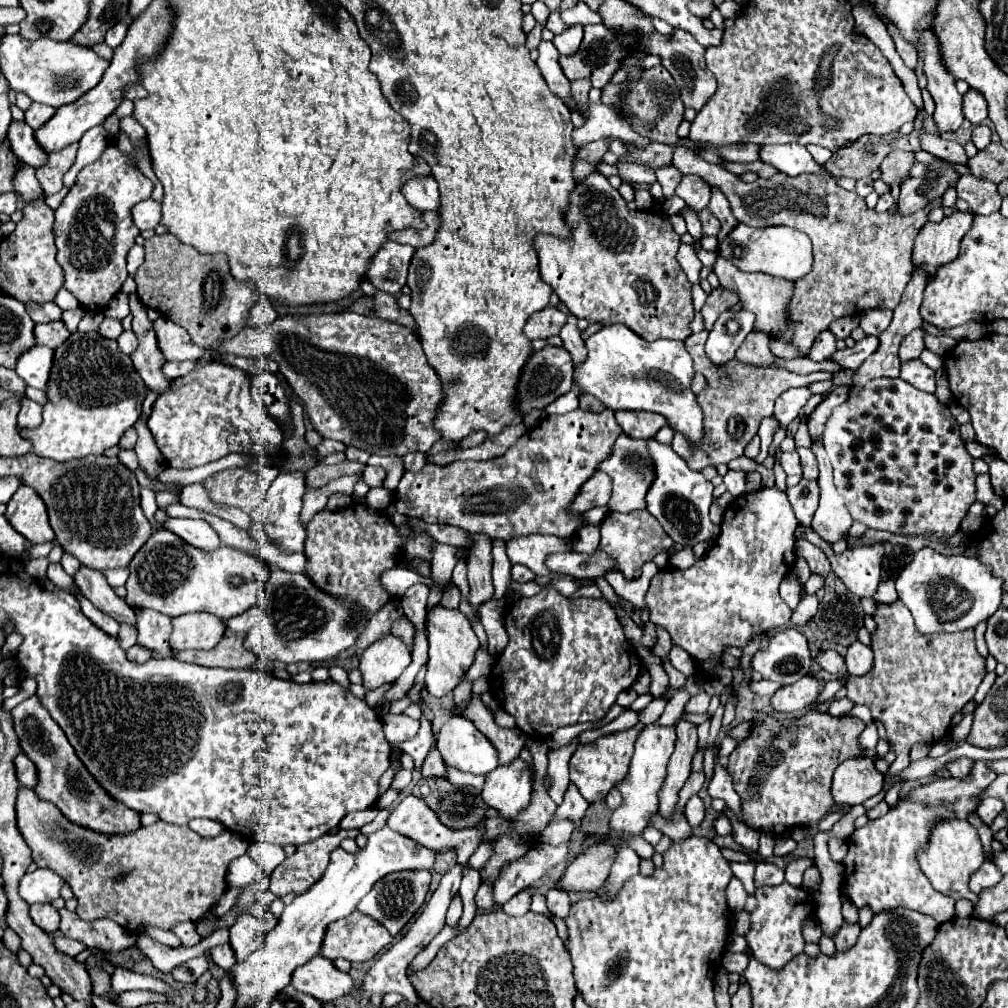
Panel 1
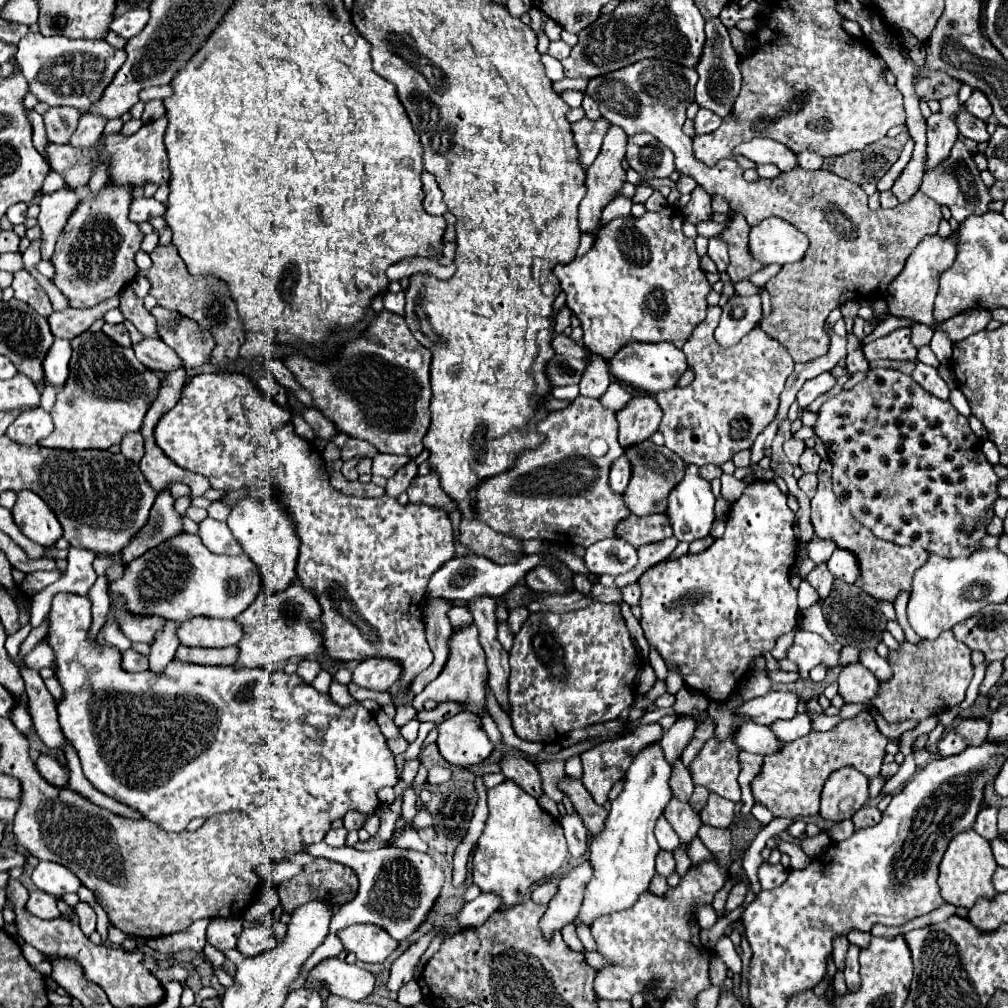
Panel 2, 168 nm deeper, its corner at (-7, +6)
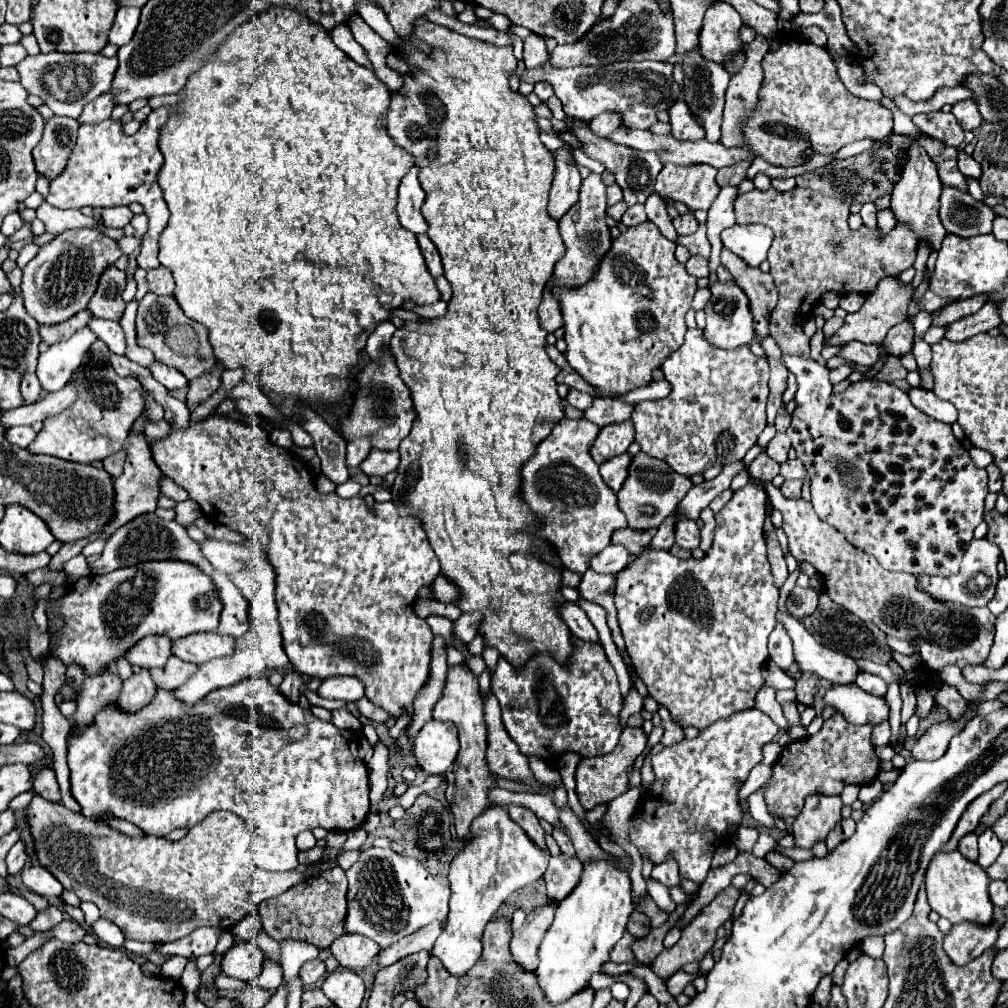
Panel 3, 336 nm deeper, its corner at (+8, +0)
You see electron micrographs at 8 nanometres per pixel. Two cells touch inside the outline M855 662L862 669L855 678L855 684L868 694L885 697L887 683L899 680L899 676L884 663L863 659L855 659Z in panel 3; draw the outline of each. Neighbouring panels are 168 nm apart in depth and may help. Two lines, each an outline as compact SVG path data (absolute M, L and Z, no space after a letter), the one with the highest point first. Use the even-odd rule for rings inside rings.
M855 659L855 662L857 662L857 665L863 671L877 674L877 676L880 676L880 678L883 678L883 680L885 680L886 683L898 682L899 680L899 676L897 676L897 674L892 672L892 670L890 670L890 668L884 663L875 663L875 662L872 662L869 660L863 660L863 659Z
M866 671L858 672L855 678L855 684L858 685L864 692L873 694L873 696L885 697L887 691L887 683L883 678L874 673Z

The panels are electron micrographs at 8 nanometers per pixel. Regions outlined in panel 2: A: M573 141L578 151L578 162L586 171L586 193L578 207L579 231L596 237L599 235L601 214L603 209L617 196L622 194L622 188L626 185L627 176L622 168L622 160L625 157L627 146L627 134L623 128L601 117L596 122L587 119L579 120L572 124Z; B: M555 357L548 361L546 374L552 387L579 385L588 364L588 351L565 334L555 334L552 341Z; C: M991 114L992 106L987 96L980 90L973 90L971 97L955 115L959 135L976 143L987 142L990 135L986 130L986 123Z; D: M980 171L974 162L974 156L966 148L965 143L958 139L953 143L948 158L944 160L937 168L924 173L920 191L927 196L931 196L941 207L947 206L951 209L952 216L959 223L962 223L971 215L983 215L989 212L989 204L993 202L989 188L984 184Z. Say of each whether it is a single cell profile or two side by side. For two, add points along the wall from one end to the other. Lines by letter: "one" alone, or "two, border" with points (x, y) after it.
A: two, border (610, 124), (602, 137), (598, 154), (586, 171)
B: one
C: two, border (963, 107), (975, 116), (986, 122)
D: one

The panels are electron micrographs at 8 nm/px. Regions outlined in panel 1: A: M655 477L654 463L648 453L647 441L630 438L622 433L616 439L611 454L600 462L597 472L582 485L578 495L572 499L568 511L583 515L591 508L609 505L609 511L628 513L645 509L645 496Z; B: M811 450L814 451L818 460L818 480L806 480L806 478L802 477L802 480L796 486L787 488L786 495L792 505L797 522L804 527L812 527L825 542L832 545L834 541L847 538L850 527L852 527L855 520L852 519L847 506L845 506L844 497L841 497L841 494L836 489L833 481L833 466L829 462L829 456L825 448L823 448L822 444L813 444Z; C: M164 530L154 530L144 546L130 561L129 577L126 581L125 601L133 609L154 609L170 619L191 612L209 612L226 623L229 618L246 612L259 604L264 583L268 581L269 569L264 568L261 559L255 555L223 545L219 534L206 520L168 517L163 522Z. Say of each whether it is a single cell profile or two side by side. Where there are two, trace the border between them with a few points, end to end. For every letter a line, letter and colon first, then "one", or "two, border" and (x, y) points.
A: two, border (597, 471), (602, 470), (611, 481), (609, 504)
B: two, border (817, 480), (818, 504), (812, 516), (811, 526)
C: two, border (165, 529), (176, 533), (196, 548), (211, 550), (220, 544), (222, 545)

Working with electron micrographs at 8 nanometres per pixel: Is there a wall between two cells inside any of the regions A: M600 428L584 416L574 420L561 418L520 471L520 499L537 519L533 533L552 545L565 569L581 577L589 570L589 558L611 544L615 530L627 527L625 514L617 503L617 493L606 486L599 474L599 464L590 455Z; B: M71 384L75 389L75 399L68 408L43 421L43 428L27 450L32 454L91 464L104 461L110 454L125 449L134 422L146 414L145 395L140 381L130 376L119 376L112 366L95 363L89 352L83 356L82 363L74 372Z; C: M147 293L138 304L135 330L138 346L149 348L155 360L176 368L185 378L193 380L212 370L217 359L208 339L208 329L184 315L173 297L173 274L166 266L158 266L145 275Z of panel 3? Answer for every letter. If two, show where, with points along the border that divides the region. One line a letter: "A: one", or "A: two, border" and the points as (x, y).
A: one
B: one
C: two, border (147, 293), (153, 292), (158, 296), (172, 297)

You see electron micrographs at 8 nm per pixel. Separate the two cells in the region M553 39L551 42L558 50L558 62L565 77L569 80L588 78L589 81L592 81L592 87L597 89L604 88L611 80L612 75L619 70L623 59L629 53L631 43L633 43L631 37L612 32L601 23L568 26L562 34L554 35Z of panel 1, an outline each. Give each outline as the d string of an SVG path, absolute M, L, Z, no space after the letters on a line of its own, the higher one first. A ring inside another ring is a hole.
M601 23L587 24L583 27L584 36L580 50L577 50L576 55L572 56L559 55L558 62L560 63L562 73L567 79L588 78L589 81L592 81L592 87L602 89L611 80L612 75L621 67L623 59L629 53L633 39L624 34L612 32L612 30L608 30Z
M580 24L568 26L562 34L554 35L554 43L559 55L572 56L580 50L580 45L584 36L584 27Z

